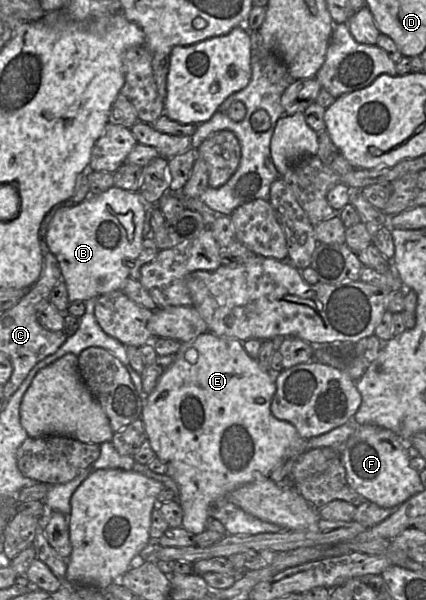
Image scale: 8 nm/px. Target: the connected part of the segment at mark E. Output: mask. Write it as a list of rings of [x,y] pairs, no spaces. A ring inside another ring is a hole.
[[[208,331],[200,334],[189,342],[181,343],[181,346],[174,356],[174,361],[170,367],[160,376],[154,390],[147,396],[147,402],[143,407],[141,419],[144,423],[147,433],[147,439],[151,448],[166,466],[166,475],[171,477],[179,488],[178,503],[183,511],[182,527],[194,535],[203,532],[206,529],[207,520],[210,518],[211,506],[220,499],[227,499],[227,495],[240,486],[250,483],[258,477],[268,477],[274,467],[284,458],[299,456],[305,451],[320,447],[339,448],[342,452],[343,446],[349,437],[359,427],[354,418],[350,418],[345,424],[330,430],[319,436],[304,439],[300,437],[295,427],[285,421],[279,420],[273,416],[270,410],[272,398],[276,391],[276,382],[269,376],[268,372],[261,369],[257,359],[251,358],[243,347],[243,343],[235,338],[218,336]]]

